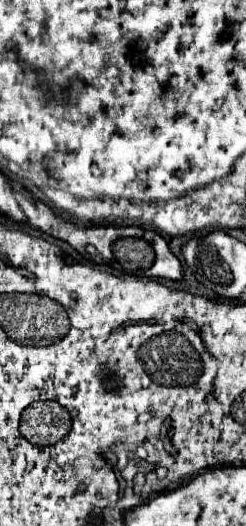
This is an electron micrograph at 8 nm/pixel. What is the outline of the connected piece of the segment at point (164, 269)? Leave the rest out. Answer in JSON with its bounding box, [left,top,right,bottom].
[149,235,183,281]

